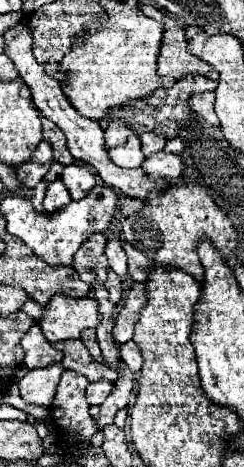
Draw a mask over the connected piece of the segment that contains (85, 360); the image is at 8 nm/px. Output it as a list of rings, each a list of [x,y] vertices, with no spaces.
[[[80,339],[60,341],[54,347],[58,347],[64,353],[62,367],[84,375],[90,383],[100,381],[100,379],[106,379],[106,381],[114,383],[118,379],[118,373],[114,369],[110,369],[110,367],[106,367],[106,365],[92,359],[92,355],[86,351],[86,347],[84,347],[84,343]]]

